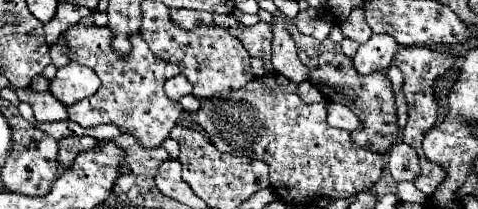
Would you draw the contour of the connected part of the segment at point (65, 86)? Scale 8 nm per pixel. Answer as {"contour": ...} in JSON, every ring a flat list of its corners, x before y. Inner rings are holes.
{"contour":[[75,61,65,69,59,69,49,85,49,91,65,105,73,105,93,95,97,89,99,89,97,73]]}

